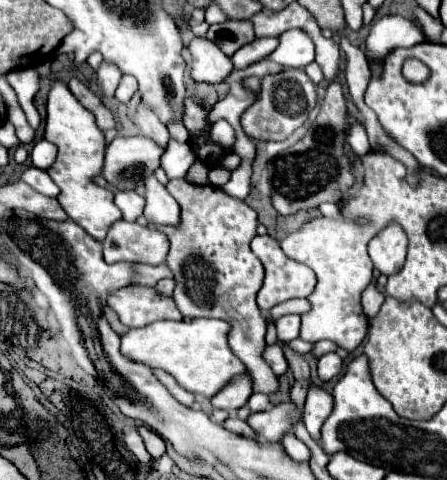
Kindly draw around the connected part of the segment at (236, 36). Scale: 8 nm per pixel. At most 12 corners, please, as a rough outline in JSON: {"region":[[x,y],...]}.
{"region":[[251,20],[209,26],[205,38],[233,56],[255,40]]}

